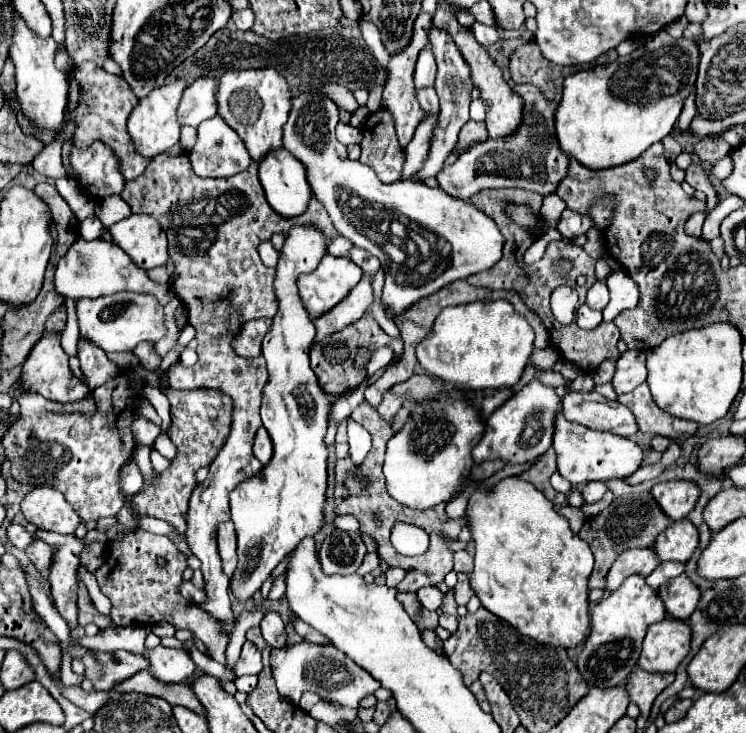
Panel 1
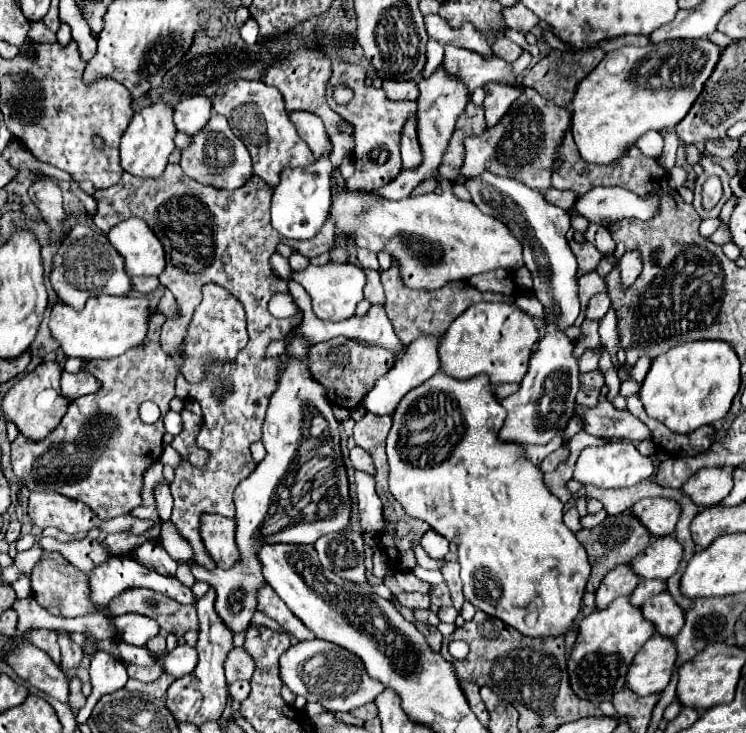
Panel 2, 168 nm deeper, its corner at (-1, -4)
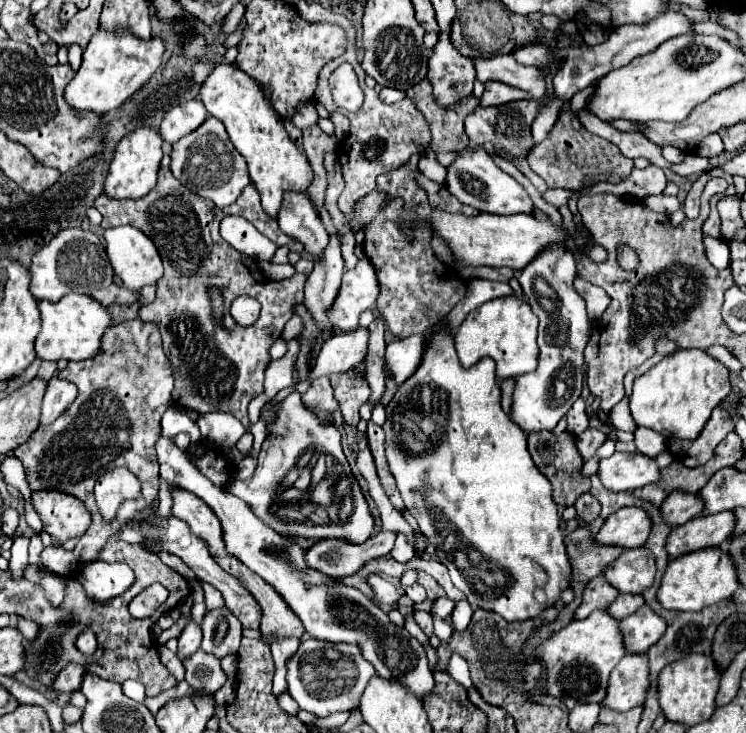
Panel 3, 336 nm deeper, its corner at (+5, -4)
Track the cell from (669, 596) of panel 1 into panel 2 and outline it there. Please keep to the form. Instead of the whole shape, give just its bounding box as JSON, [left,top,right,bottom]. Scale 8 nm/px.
[642,591,684,637]

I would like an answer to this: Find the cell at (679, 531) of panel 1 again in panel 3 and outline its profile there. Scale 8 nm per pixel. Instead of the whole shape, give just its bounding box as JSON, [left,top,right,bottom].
[602,547,654,593]

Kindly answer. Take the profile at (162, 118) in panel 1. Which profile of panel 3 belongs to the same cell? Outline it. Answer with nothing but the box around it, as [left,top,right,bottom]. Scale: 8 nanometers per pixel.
[104,129,162,199]

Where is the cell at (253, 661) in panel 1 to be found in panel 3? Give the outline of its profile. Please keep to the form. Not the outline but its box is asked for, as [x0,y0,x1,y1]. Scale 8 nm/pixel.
[184,649,226,695]

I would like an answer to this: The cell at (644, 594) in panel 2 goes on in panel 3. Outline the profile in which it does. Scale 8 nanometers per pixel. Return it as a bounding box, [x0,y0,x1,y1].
[608,593,644,621]

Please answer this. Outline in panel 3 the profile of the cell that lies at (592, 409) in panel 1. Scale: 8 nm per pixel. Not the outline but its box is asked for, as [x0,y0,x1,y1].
[634,427,668,459]

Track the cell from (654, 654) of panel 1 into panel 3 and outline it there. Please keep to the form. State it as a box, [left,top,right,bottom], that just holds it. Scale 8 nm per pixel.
[602,653,648,711]

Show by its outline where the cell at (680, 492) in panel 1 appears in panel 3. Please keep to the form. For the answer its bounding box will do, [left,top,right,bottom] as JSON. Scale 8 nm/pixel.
[594,507,650,549]

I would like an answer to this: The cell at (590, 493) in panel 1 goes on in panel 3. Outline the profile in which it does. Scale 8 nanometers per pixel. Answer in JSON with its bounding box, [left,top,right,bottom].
[574,493,600,523]

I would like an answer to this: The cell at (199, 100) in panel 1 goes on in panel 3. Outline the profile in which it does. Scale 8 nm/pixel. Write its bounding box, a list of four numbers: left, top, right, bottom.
[160,99,208,143]

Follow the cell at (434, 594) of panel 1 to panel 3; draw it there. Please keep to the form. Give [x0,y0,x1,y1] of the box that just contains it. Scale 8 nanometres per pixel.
[368,575,400,607]

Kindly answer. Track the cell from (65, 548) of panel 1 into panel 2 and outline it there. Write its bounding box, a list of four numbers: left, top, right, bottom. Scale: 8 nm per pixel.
[58,631,82,671]

